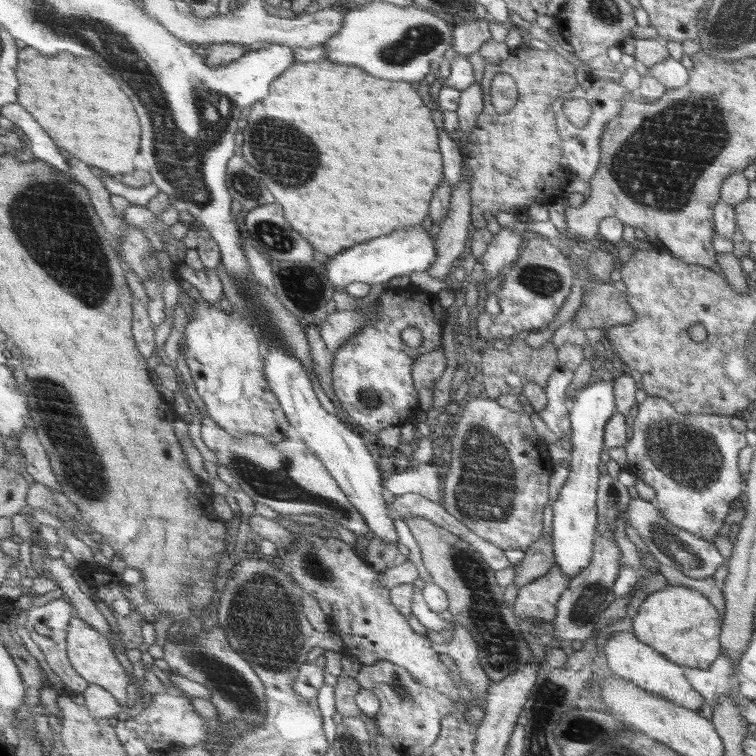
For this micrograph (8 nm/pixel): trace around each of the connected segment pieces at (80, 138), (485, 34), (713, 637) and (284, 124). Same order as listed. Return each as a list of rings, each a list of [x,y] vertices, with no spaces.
[[[28,47],[22,48],[22,64],[18,64],[17,67],[17,79],[22,80],[22,88],[17,88],[17,102],[38,120],[38,124],[46,130],[46,134],[48,134],[60,148],[68,150],[68,152],[74,154],[75,157],[78,156],[82,162],[85,162],[91,167],[96,166],[96,168],[103,169],[104,172],[111,176],[120,177],[125,173],[134,174],[136,172],[132,161],[134,156],[136,156],[136,152],[138,152],[138,144],[140,144],[140,122],[138,122],[138,116],[136,116],[136,112],[134,112],[134,108],[132,108],[128,96],[118,88],[116,80],[114,80],[110,74],[106,74],[94,60],[88,60],[88,58],[82,58],[82,56],[74,56],[74,54],[70,54],[70,52],[62,52],[62,54],[58,54],[58,56],[42,56],[36,48]]]
[[[487,17],[454,25],[452,46],[442,59],[452,60],[456,55],[468,57],[474,52],[479,52],[480,47],[491,39],[489,22],[490,18]]]
[[[669,586],[645,598],[638,614],[632,619],[637,639],[657,649],[668,661],[696,669],[708,669],[722,655],[723,612],[718,612],[702,593],[693,588]]]
[[[328,60],[295,62],[294,68],[290,68],[290,72],[286,72],[286,76],[280,76],[278,80],[274,80],[274,84],[269,88],[269,94],[253,106],[254,108],[250,108],[250,114],[246,120],[248,124],[244,128],[244,144],[240,148],[240,154],[254,170],[260,173],[261,183],[274,194],[276,202],[282,206],[282,212],[284,212],[284,218],[288,220],[288,224],[302,238],[306,238],[318,252],[324,253],[329,258],[334,257],[354,244],[372,240],[376,236],[390,234],[400,228],[405,229],[422,224],[428,214],[428,206],[434,196],[434,190],[438,188],[440,182],[444,181],[442,181],[442,160],[440,160],[440,150],[438,150],[439,130],[436,130],[436,124],[430,118],[430,108],[424,106],[418,92],[410,86],[409,82],[380,80],[371,74],[366,74],[360,67],[338,64]]]

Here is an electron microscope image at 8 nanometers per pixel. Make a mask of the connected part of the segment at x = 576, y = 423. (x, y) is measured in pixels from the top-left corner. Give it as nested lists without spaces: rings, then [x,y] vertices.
[[[592,381],[588,387],[583,387],[575,395],[569,409],[571,424],[570,442],[572,450],[569,452],[570,468],[568,478],[563,486],[562,494],[552,503],[550,516],[552,521],[553,551],[555,564],[572,580],[589,566],[593,556],[594,538],[596,538],[596,488],[598,486],[598,464],[602,452],[602,436],[605,426],[612,414],[616,413],[616,396],[614,396],[612,381]]]

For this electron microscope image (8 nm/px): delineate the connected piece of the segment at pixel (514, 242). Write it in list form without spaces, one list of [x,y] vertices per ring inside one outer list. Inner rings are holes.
[[[501,227],[501,230],[493,236],[492,242],[481,257],[486,280],[496,278],[502,269],[506,270],[519,258],[522,243],[520,235],[508,227]]]

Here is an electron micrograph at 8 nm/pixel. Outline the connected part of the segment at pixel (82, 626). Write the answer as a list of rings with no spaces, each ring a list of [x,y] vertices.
[[[77,616],[72,619],[68,628],[68,650],[69,660],[73,668],[81,674],[89,684],[102,686],[108,693],[112,694],[116,701],[126,706],[126,688],[128,688],[128,673],[122,669],[121,661],[116,658],[111,644],[106,642],[106,637],[97,631],[93,625]]]

